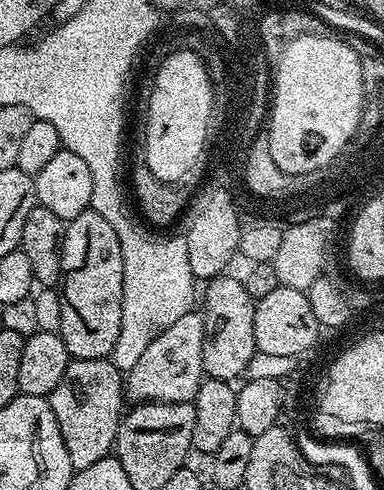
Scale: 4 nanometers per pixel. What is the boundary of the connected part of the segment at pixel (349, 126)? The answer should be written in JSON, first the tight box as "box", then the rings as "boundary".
{"box":[268,36,365,175],"boundary":[[[340,36],[295,39],[284,59],[275,61],[271,85],[268,131],[275,167],[291,175],[303,175],[332,162],[353,140],[361,121],[365,87],[360,75],[361,58]]]}

